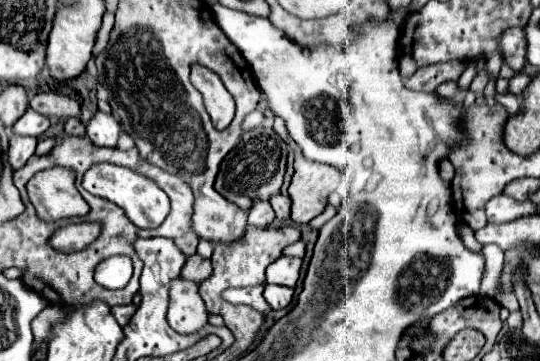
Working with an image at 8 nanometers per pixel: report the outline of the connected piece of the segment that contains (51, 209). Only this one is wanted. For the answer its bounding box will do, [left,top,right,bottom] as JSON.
[26,168,88,220]

